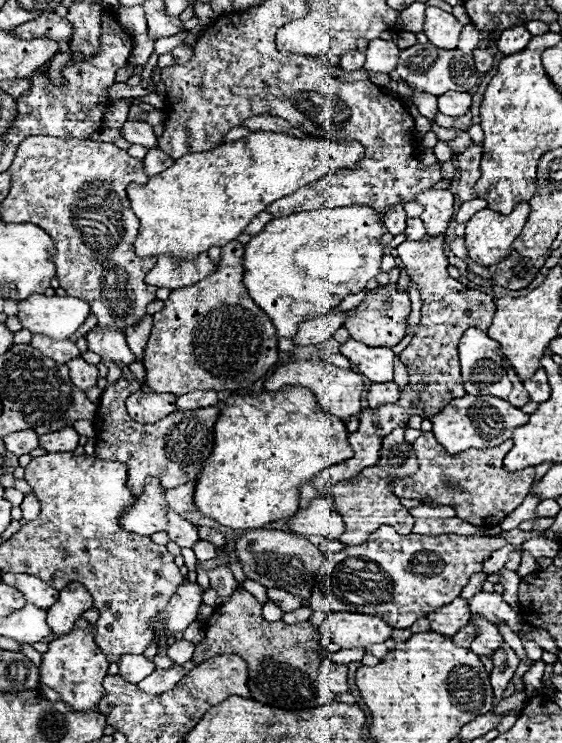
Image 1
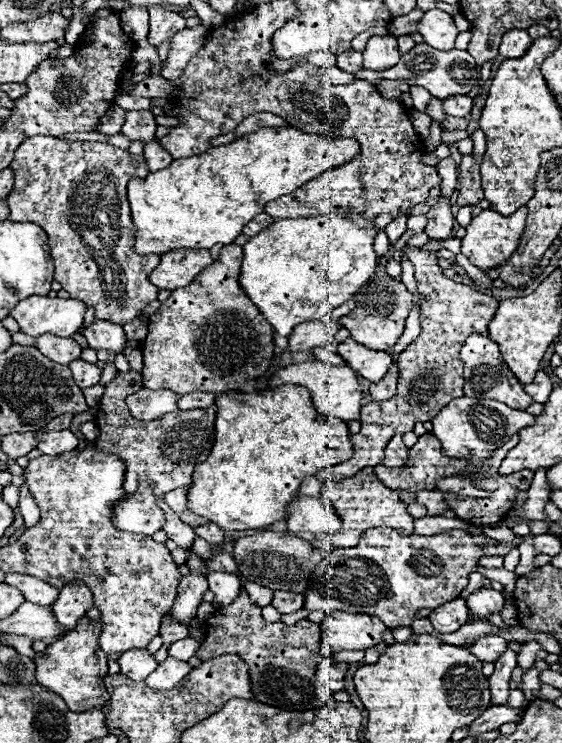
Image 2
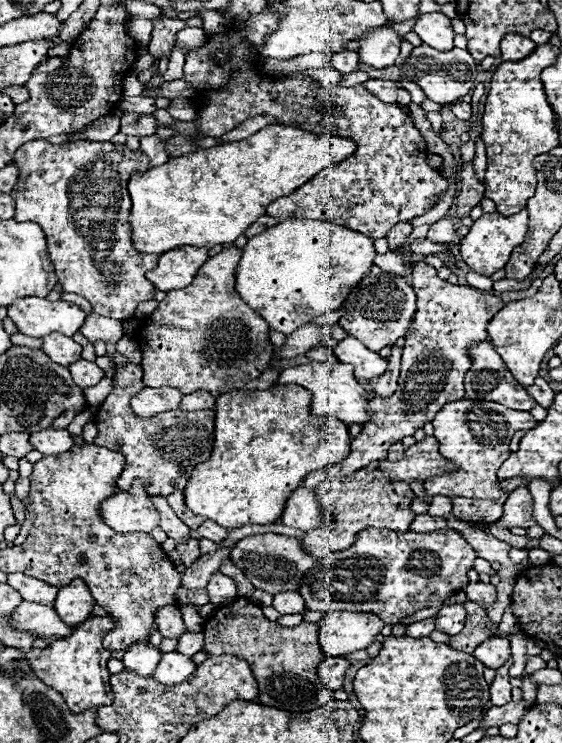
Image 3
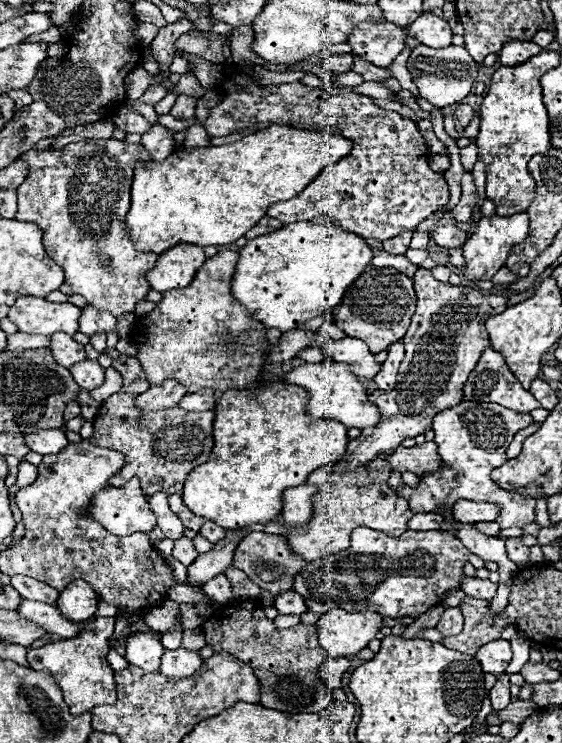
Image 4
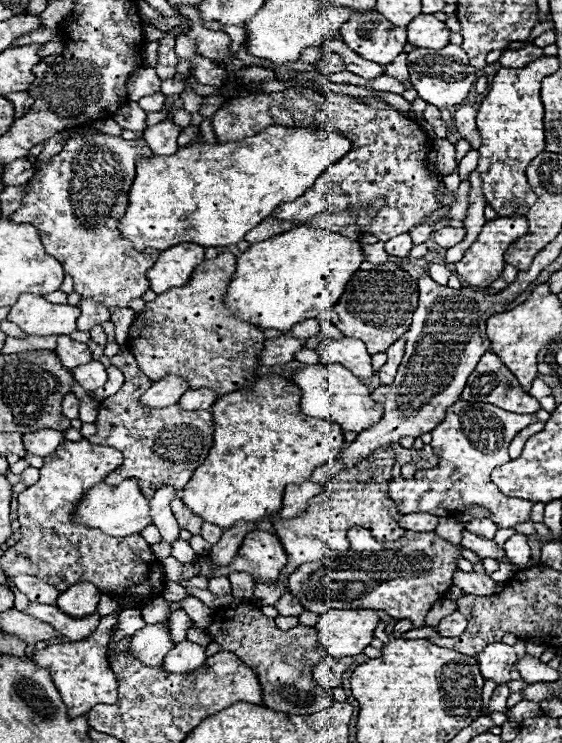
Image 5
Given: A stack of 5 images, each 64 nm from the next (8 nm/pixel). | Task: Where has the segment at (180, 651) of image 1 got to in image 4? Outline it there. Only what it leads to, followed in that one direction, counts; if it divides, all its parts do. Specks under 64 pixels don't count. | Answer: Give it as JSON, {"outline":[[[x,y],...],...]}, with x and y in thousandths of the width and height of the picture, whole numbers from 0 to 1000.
{"outline":[[[327,848],[324,851],[324,872],[349,878],[363,869],[367,869],[367,864],[363,864],[363,853],[356,848]]]}

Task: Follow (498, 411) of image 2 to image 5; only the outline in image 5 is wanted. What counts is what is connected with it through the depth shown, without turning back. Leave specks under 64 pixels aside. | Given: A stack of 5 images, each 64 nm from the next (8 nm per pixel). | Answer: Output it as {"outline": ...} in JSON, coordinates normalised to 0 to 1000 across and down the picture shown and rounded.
{"outline":[[[815,538],[808,546],[797,549],[794,555],[794,563],[769,579],[769,600],[783,616],[779,627],[776,630],[765,630],[765,633],[744,633],[730,646],[719,646],[715,641],[708,641],[705,646],[694,649],[694,668],[705,673],[708,684],[715,692],[733,692],[733,689],[744,689],[744,686],[758,686],[772,694],[804,694],[808,689],[822,686],[826,681],[836,681],[836,678],[861,678],[868,686],[872,686],[872,697],[890,708],[890,711],[911,711],[918,705],[929,705],[929,703],[940,703],[943,700],[943,689],[947,689],[947,681],[950,676],[943,673],[929,673],[929,670],[907,670],[907,668],[897,668],[883,651],[875,651],[872,646],[872,635],[883,630],[883,627],[893,627],[907,619],[904,614],[904,600],[911,595],[911,590],[936,573],[943,573],[947,568],[954,568],[954,560],[950,557],[915,557],[915,555],[900,555],[886,546],[872,546],[872,544],[836,544],[836,541],[826,541],[826,538]]]}

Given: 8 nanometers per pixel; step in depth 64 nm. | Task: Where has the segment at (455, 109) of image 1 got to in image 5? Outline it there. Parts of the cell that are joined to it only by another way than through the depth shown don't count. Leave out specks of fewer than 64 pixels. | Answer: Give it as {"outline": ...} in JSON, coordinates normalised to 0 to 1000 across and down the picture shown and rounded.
{"outline":[[[822,140],[808,153],[808,170],[815,172],[819,183],[836,191],[843,202],[854,199],[854,180],[847,172],[847,145],[843,143]]]}

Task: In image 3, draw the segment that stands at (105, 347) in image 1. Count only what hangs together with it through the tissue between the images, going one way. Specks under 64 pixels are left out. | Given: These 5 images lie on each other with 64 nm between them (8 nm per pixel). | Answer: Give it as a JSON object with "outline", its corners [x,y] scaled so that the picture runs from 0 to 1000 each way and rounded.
{"outline":[[[160,423],[142,444],[157,458],[160,463],[171,463],[174,458],[181,458],[185,463],[192,460],[210,460],[221,447],[217,447],[217,433],[203,433],[199,428],[189,428],[189,425],[174,425],[174,423]]]}

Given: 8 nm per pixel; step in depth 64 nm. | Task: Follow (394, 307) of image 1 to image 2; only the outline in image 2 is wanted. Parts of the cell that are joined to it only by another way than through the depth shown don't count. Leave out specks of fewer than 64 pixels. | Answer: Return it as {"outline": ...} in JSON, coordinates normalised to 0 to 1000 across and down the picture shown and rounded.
{"outline":[[[694,371],[662,374],[658,380],[651,380],[651,385],[644,385],[633,393],[633,415],[623,423],[609,425],[605,436],[623,444],[623,452],[633,460],[662,471],[687,471],[698,468],[715,452],[730,415],[733,415],[733,396],[712,377],[701,377]]]}

